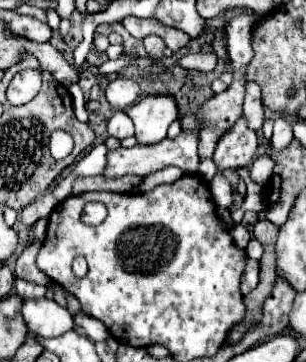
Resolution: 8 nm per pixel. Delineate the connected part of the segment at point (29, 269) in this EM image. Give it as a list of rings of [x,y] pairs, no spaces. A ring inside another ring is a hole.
[[[32,241],[18,257],[16,261],[16,277],[18,279],[26,279],[26,281],[32,281],[36,285],[48,285],[50,279],[36,267],[36,255],[40,251],[40,241]]]

